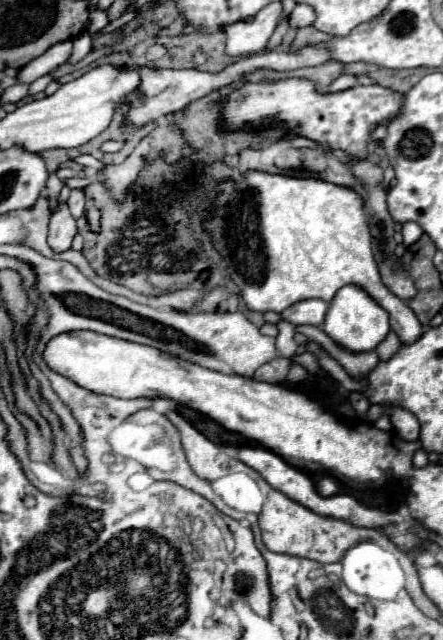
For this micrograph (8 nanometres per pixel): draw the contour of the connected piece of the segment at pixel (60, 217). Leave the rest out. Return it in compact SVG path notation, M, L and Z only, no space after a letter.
M67 204L59 206L59 210L51 216L51 224L49 224L49 236L47 242L51 246L53 252L65 252L71 248L71 242L77 234L77 224L75 218L69 214Z

